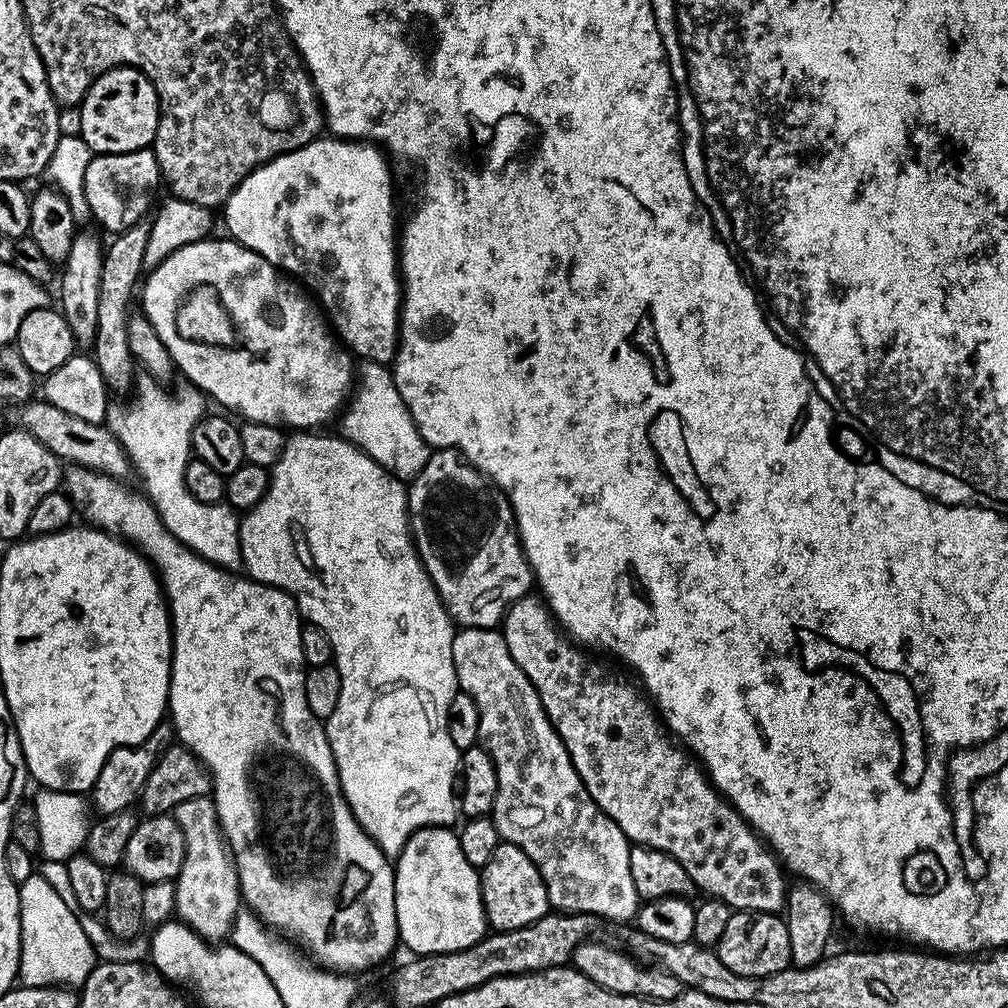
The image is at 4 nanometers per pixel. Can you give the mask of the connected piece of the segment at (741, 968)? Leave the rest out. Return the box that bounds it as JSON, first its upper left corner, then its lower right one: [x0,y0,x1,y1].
[714,911,790,976]

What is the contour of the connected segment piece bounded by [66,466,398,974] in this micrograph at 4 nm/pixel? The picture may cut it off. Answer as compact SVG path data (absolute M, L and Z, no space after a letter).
M72 466L66 472L66 491L72 497L77 513L81 517L84 515L88 519L85 521L91 527L100 528L103 532L110 532L114 536L127 540L129 544L143 552L149 564L159 575L164 589L164 598L168 601L168 614L172 625L172 677L168 687L167 707L170 723L174 729L175 739L200 759L200 763L207 768L208 775L212 778L210 795L216 801L220 829L224 832L229 853L236 865L243 903L255 912L269 929L275 930L281 937L287 938L293 945L303 949L321 969L331 970L337 974L352 974L348 972L364 972L367 968L382 963L391 954L392 947L397 947L398 944L398 922L394 910L394 878L396 877L394 864L391 859L387 860L384 857L385 849L367 836L362 830L360 820L350 810L340 789L338 770L334 762L334 754L330 750L330 742L326 738L324 725L312 713L310 706L306 706L306 686L304 685L306 665L302 654L302 634L300 633L302 617L295 598L289 592L283 592L281 588L275 588L272 584L259 584L247 575L237 574L227 568L220 568L209 560L203 560L197 552L189 550L182 542L178 542L178 538L174 538L174 534L168 532L158 510L147 495L139 491L131 492L117 477L91 472L89 468Z

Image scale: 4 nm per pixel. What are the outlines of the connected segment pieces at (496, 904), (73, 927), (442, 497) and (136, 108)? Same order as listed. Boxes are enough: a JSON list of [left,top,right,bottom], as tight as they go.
[[480,842,550,932],[18,874,98,988],[407,448,534,628],[78,68,160,154]]

